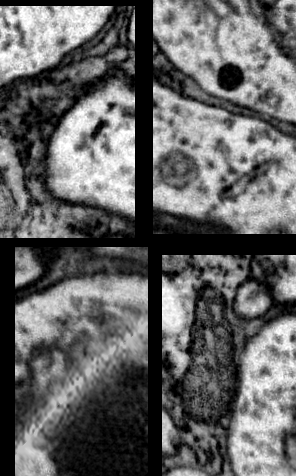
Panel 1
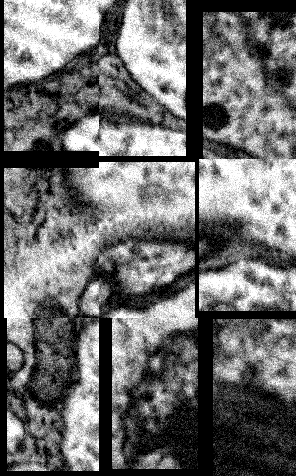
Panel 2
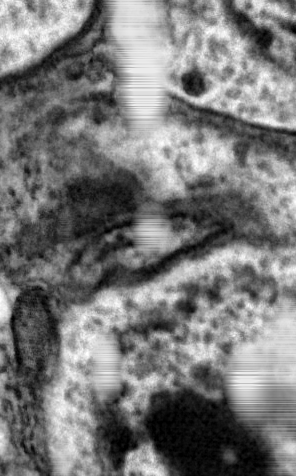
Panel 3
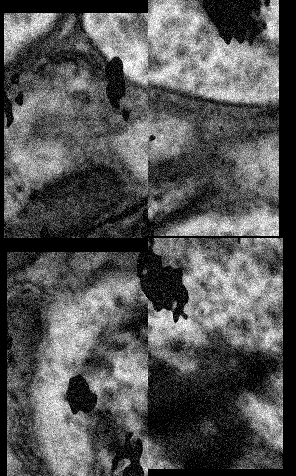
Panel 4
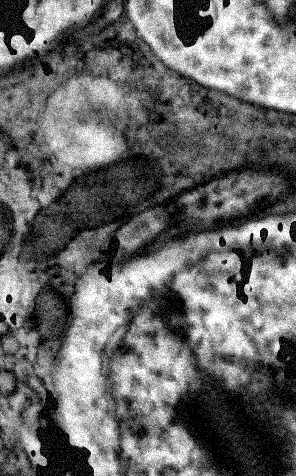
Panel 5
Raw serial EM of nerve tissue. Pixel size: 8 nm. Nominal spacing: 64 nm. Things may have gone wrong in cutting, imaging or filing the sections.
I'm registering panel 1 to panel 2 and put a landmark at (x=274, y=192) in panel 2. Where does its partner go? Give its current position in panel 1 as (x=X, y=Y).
(x=280, y=180)

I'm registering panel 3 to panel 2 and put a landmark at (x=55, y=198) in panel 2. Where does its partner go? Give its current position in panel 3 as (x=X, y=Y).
(x=43, y=176)

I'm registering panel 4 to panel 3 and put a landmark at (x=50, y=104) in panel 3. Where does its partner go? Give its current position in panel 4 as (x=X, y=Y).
(x=27, y=105)

